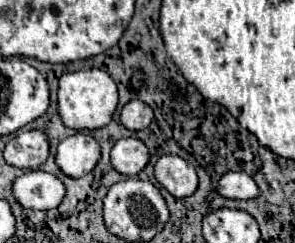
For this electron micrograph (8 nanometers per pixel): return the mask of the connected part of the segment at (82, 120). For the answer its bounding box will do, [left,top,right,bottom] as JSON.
[59,68,117,130]

